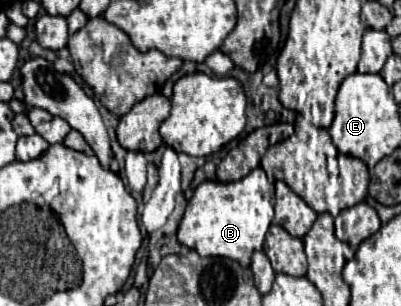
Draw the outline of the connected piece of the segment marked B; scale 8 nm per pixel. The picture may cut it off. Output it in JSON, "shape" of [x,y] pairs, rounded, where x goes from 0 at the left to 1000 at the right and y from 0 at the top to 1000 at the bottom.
{"shape":[[[653,549],[628,556],[613,582],[589,595],[504,595],[474,647],[464,693],[444,739],[444,791],[489,817],[504,837],[584,843],[618,876],[633,817],[653,817],[658,771],[678,732],[683,680],[673,601]]]}

